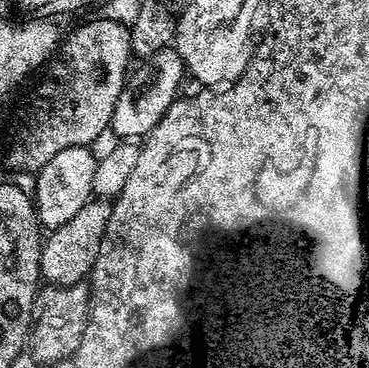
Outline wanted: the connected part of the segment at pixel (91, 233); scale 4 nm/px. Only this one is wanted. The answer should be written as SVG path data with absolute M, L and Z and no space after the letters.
M108 200L87 202L72 222L61 222L55 228L52 239L40 247L40 276L50 286L74 286L81 283L92 270L100 245L106 242L108 226L112 223L113 203Z

